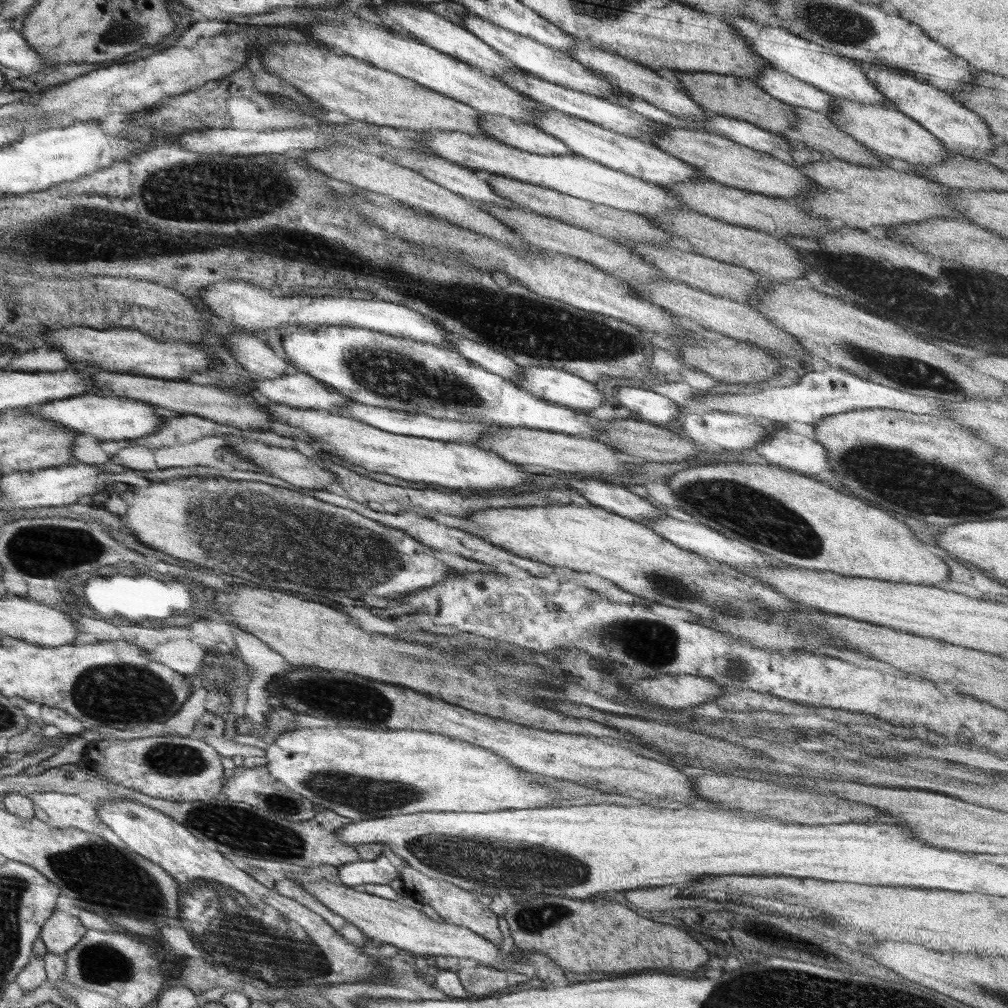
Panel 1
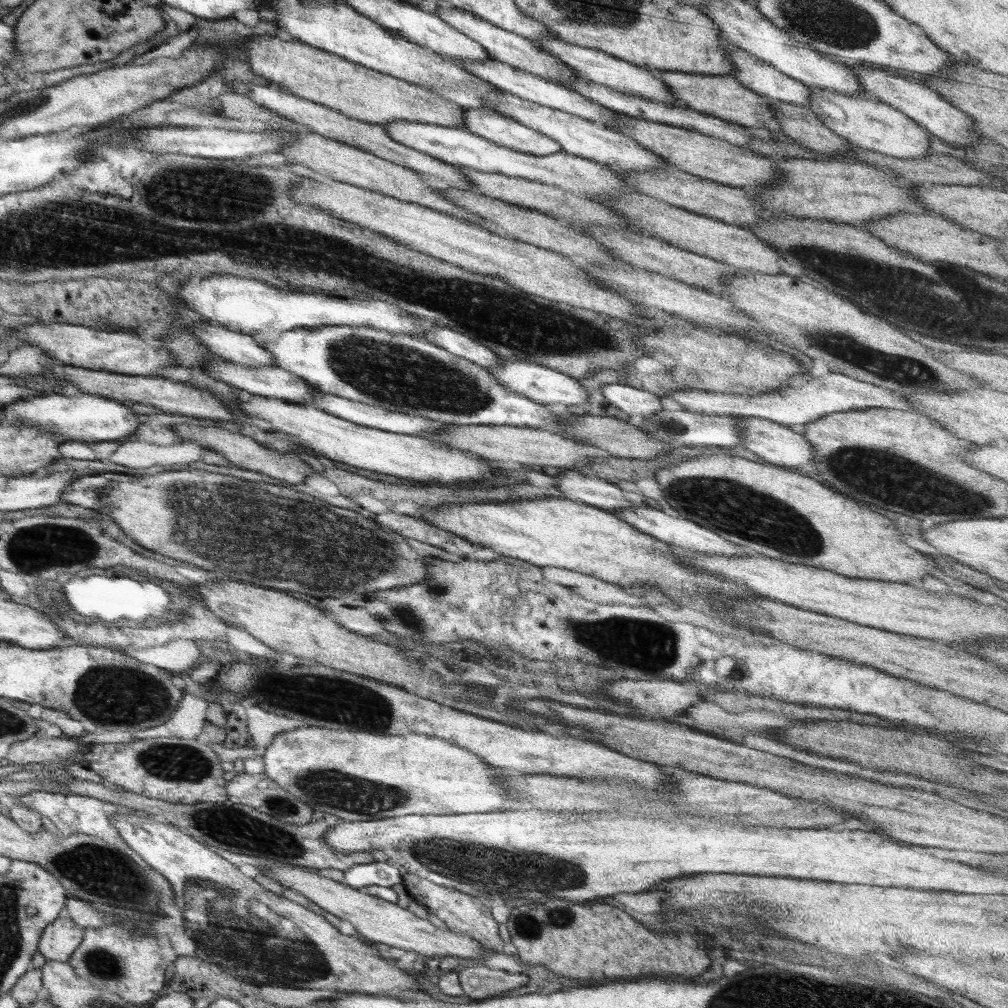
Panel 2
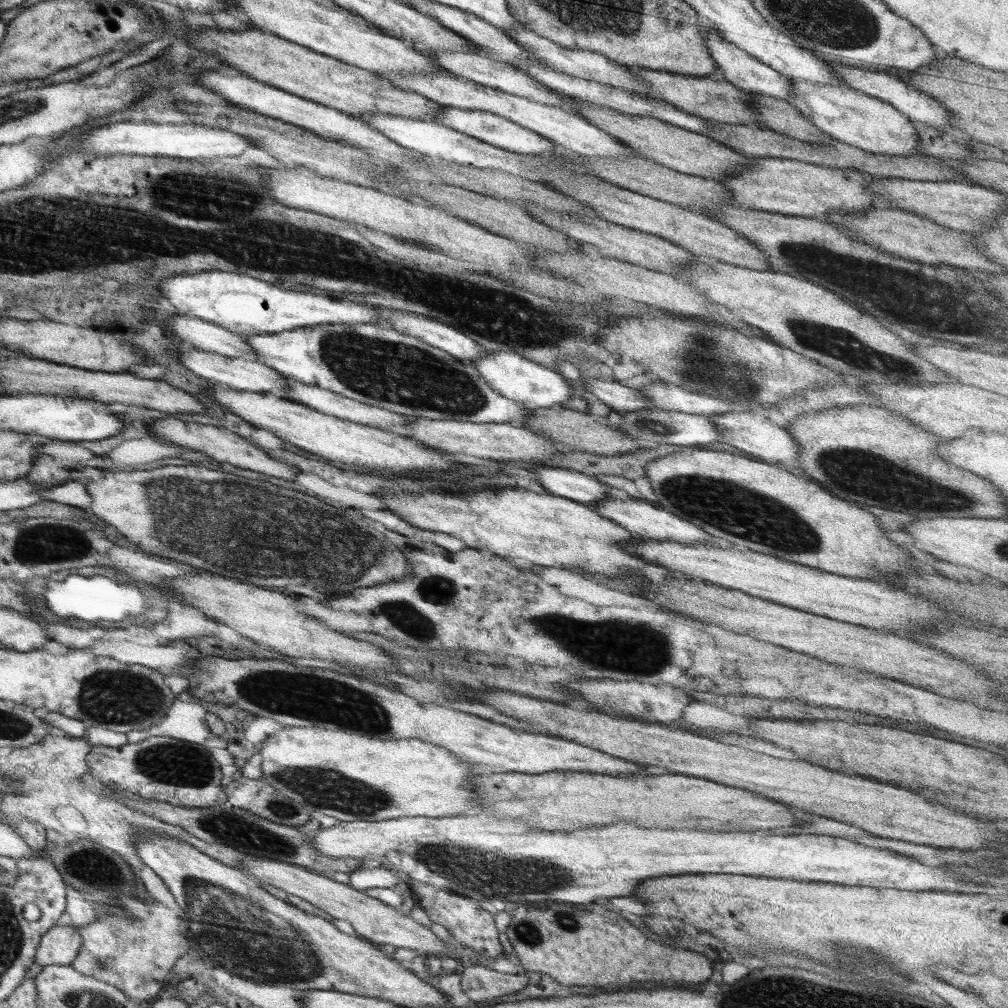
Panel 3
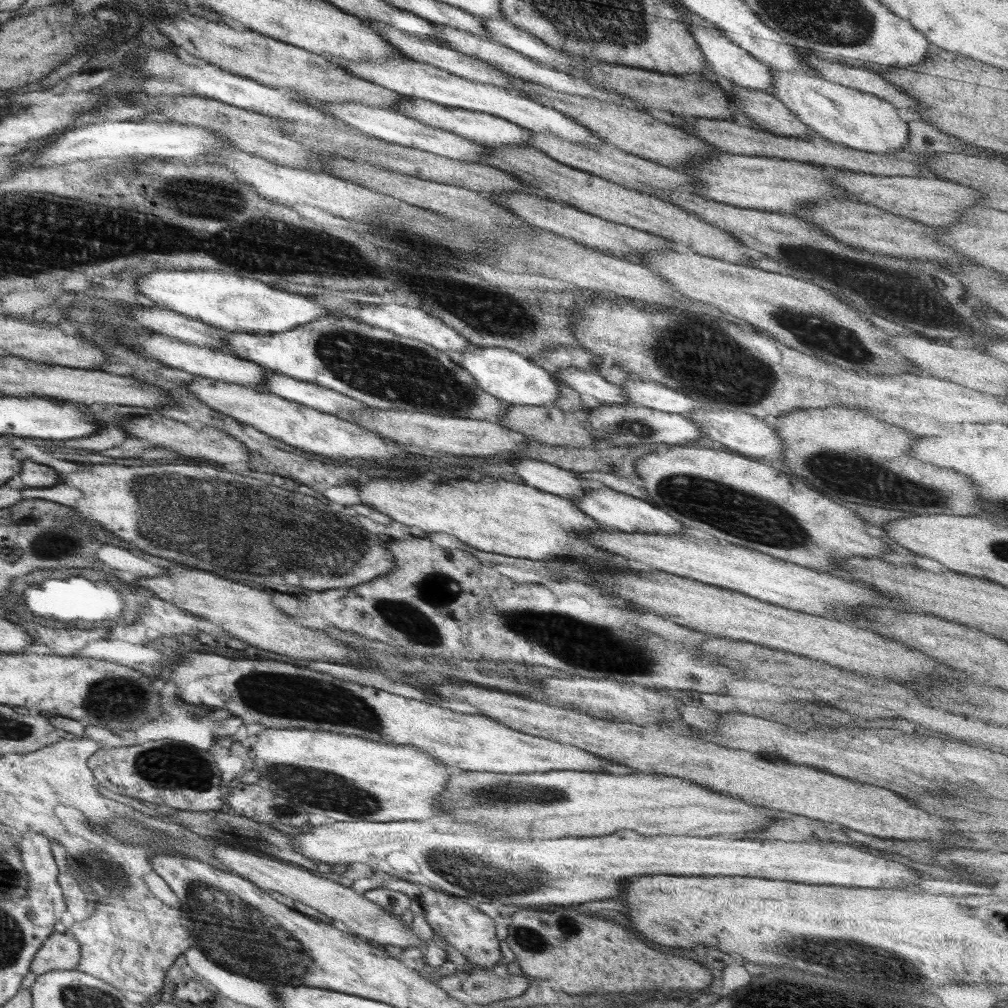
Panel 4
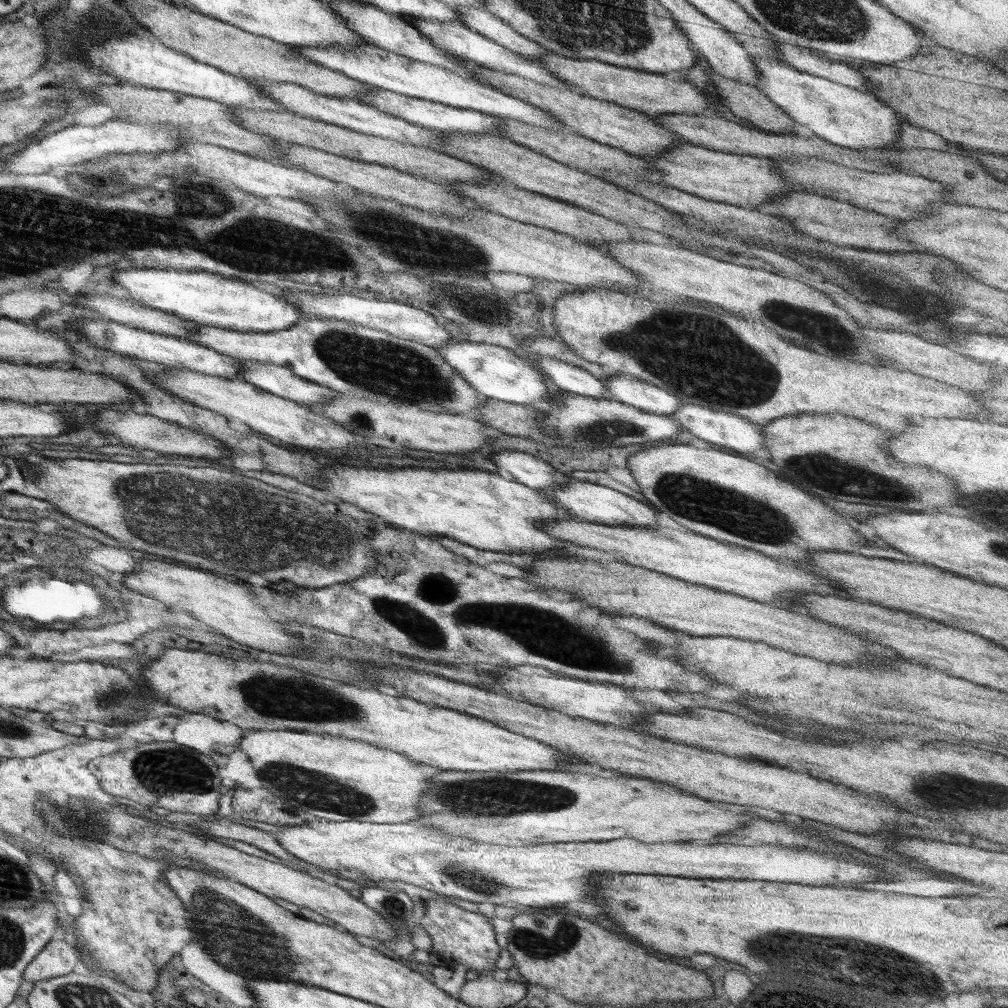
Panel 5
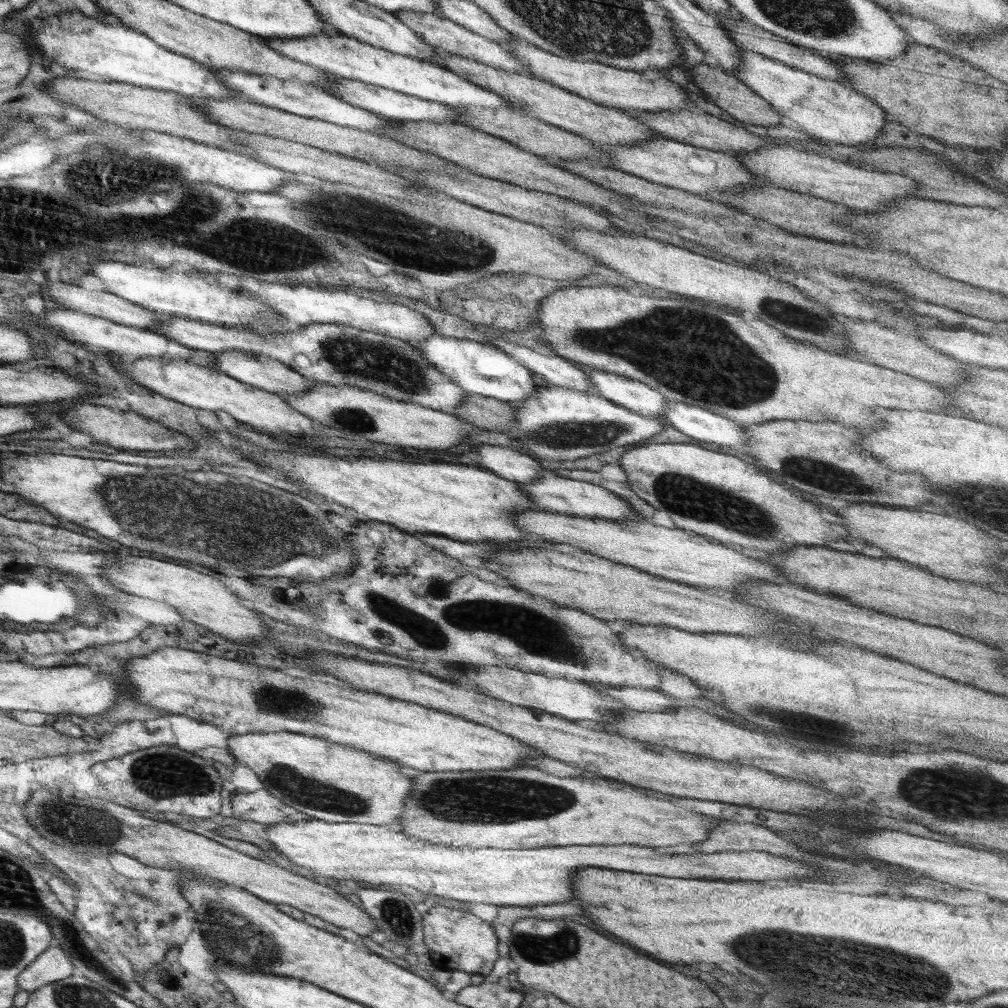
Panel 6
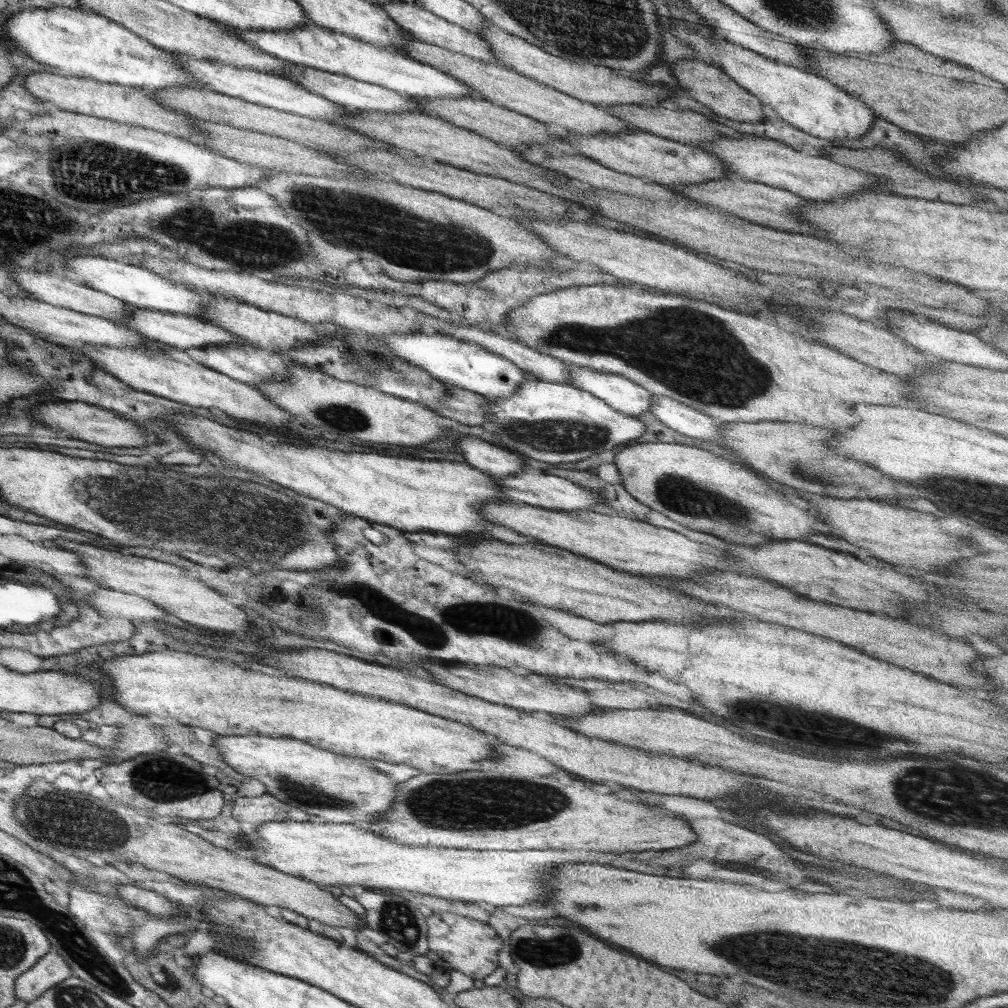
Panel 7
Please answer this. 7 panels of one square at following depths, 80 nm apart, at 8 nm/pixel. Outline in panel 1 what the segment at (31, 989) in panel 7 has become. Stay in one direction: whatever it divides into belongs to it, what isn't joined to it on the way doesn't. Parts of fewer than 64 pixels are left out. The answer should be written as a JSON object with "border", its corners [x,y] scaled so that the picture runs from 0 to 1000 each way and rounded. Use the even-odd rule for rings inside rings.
{"border":[[[58,903],[45,916],[41,930],[47,944],[63,949],[65,944],[77,937],[85,924],[86,921],[77,910]]]}

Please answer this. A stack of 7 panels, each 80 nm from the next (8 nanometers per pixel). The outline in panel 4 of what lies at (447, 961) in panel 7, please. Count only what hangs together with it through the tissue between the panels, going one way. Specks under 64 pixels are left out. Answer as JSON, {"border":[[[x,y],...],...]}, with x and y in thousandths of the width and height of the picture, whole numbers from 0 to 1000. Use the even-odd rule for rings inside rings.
{"border":[[[419,877],[415,878],[418,879],[419,884],[415,894],[421,903],[420,907],[429,921],[430,927],[433,927],[432,937],[441,943],[444,942],[444,938],[447,938],[450,942],[454,942],[462,952],[472,956],[474,960],[488,962],[498,948],[489,912],[456,890],[431,883]]]}

